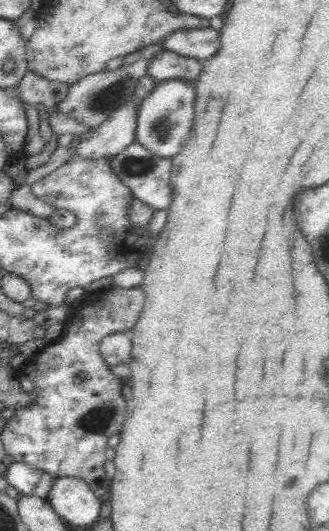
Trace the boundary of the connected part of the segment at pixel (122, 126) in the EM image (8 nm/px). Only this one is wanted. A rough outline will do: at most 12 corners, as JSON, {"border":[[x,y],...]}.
{"border":[[143,76],[136,101],[116,108],[79,141],[73,157],[107,159],[135,142],[139,104],[155,86]]}

